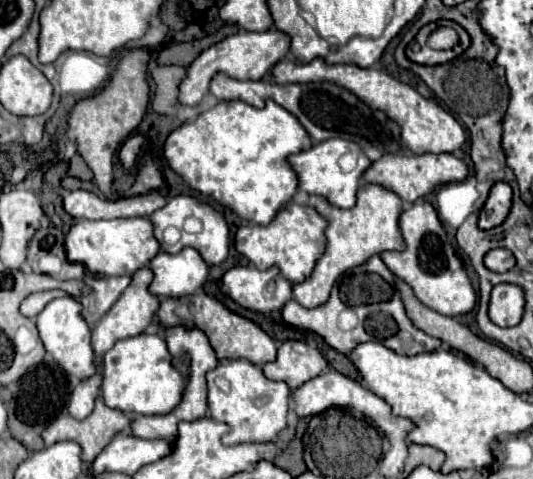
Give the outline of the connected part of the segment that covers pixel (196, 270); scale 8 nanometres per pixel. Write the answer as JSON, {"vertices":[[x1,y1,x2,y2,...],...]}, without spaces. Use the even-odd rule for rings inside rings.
{"vertices":[[181,249,171,255,159,251,149,263,153,281,149,291,155,297,185,297,193,295,207,279,209,267,195,249]]}

